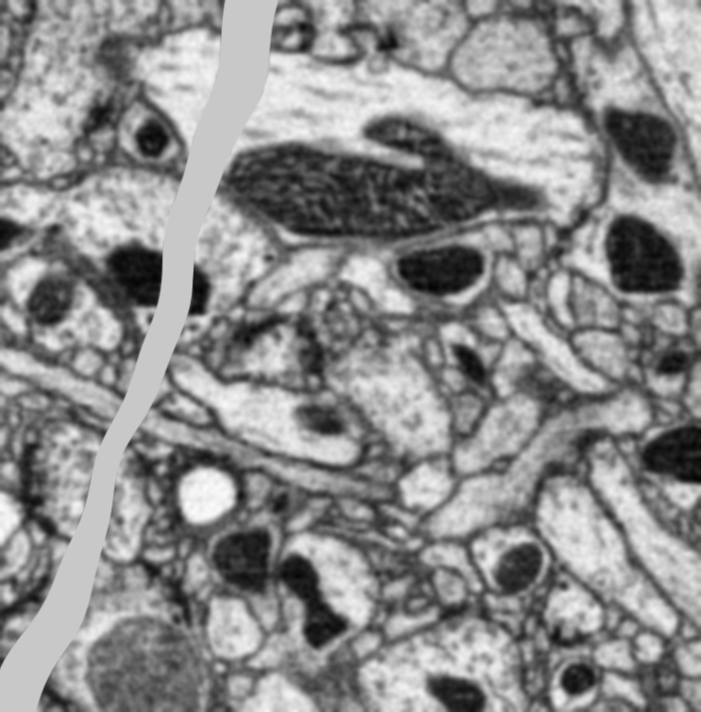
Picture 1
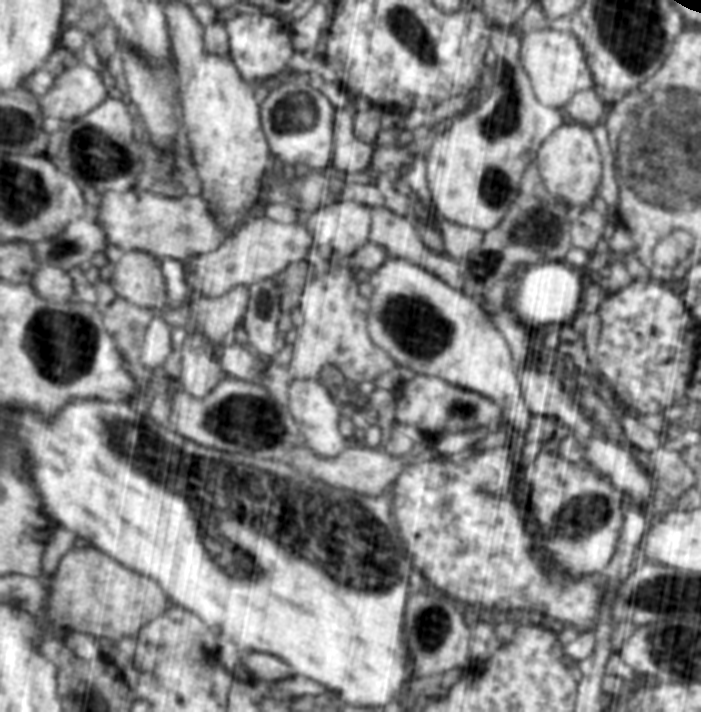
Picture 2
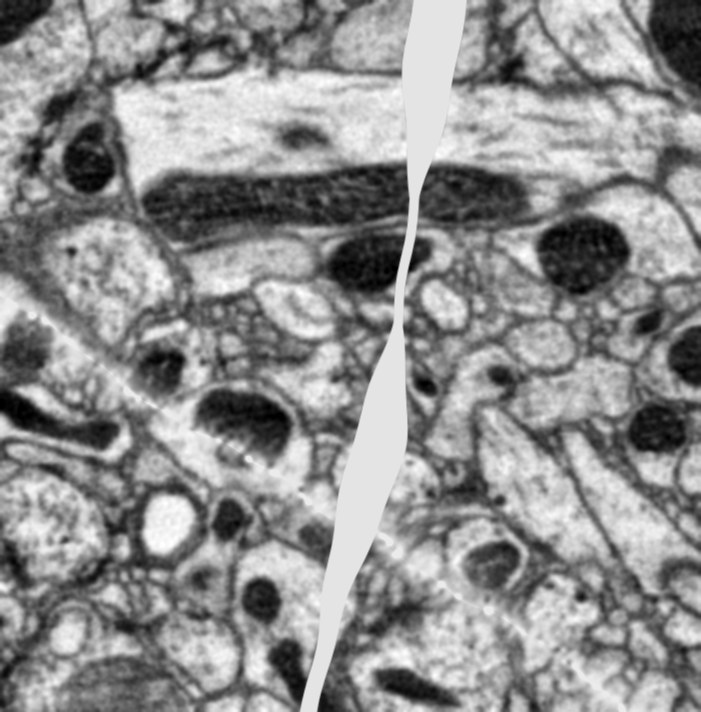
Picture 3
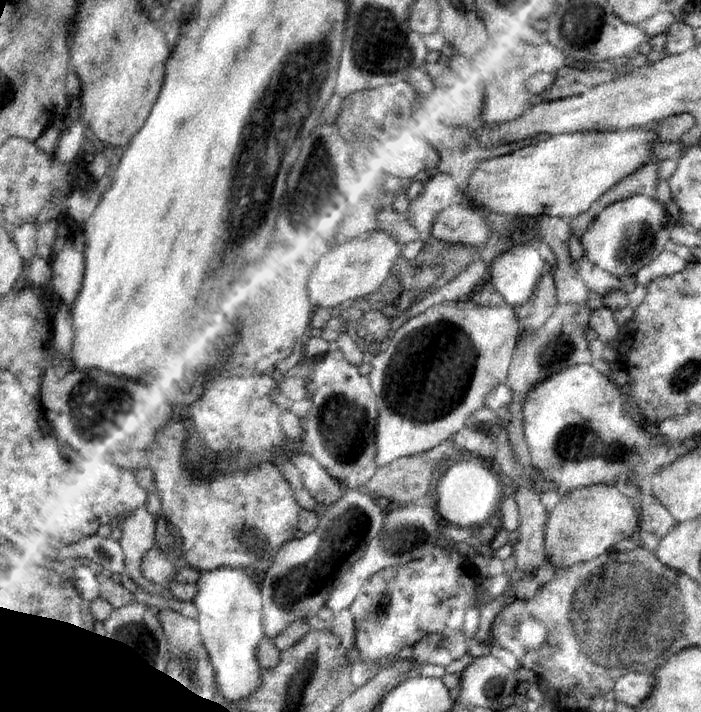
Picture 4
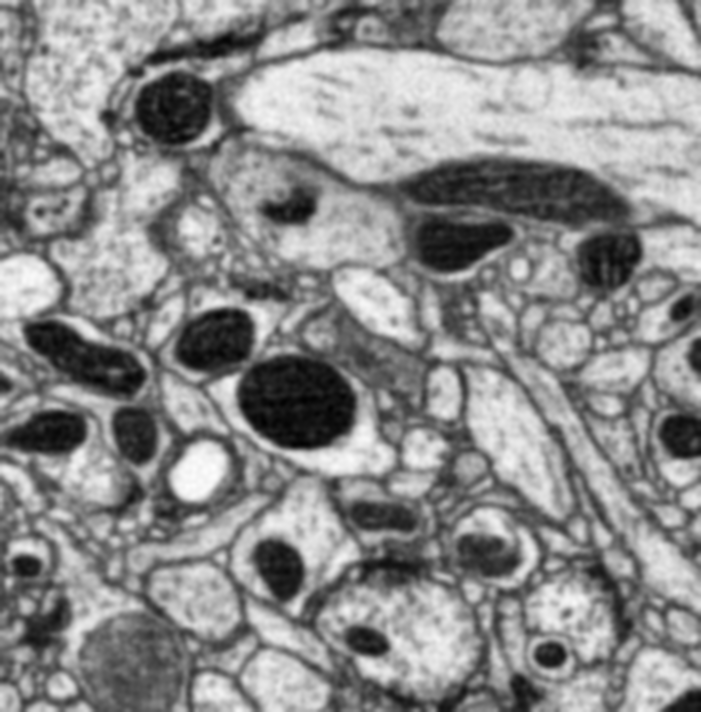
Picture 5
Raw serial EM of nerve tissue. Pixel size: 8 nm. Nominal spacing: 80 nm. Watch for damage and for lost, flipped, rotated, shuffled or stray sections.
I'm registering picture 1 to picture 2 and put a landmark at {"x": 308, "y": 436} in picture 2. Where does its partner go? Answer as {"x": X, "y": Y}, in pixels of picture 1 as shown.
{"x": 386, "y": 276}

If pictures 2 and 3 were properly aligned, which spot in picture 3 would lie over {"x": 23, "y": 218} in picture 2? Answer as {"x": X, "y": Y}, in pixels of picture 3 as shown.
{"x": 690, "y": 344}

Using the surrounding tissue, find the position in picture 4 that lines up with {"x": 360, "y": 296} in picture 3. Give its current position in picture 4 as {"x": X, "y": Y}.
{"x": 350, "y": 220}

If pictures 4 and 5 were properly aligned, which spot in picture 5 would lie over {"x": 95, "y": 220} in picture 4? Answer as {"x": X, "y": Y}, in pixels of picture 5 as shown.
{"x": 353, "y": 47}

